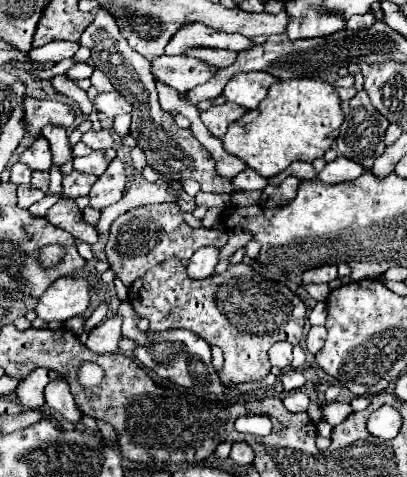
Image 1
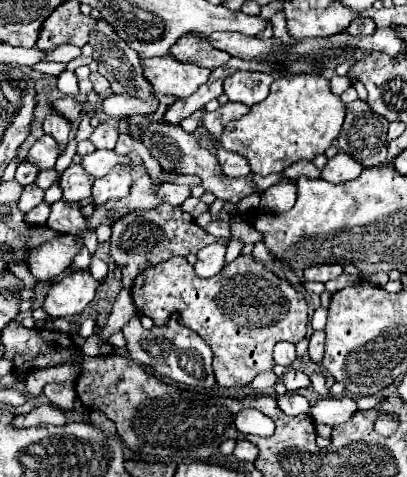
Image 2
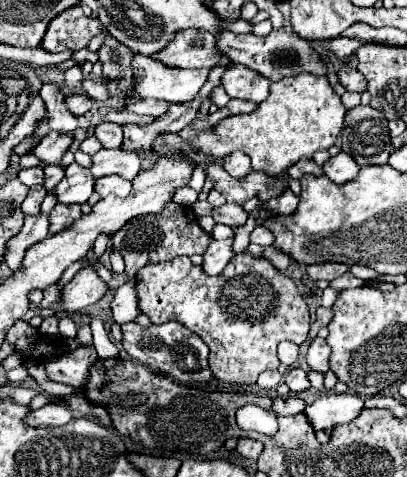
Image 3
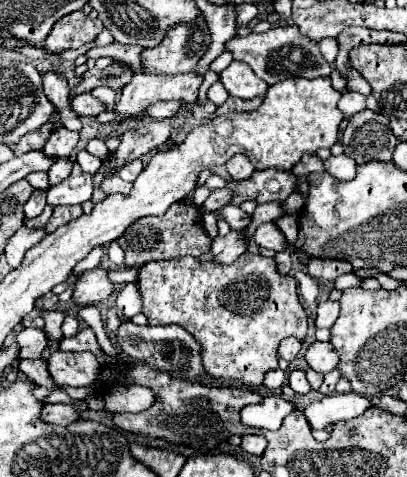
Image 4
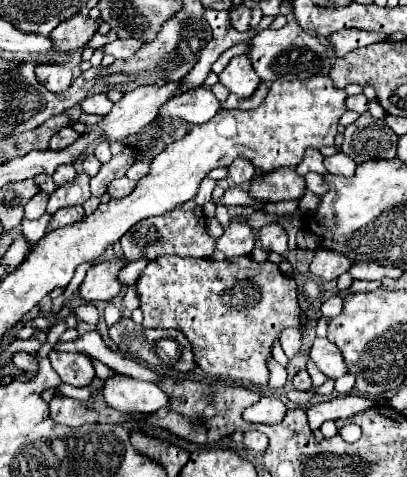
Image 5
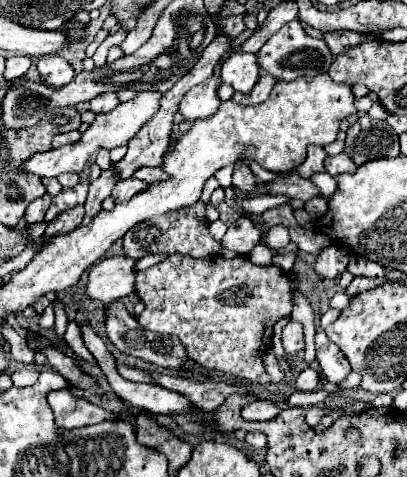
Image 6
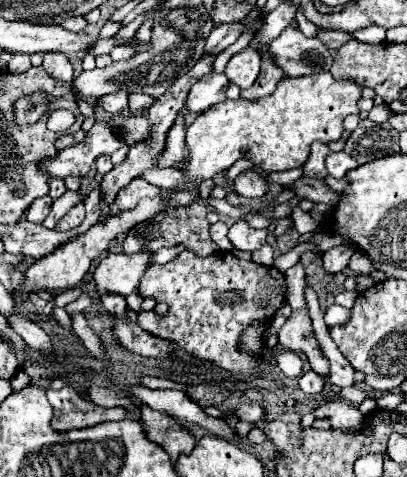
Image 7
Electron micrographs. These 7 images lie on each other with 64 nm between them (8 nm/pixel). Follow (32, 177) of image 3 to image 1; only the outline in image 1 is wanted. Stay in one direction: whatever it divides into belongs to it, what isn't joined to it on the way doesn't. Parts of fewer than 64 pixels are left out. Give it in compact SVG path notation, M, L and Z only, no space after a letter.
M18 162L18 164L12 166L10 182L14 182L14 184L30 184L30 176L32 176L32 170L26 164Z

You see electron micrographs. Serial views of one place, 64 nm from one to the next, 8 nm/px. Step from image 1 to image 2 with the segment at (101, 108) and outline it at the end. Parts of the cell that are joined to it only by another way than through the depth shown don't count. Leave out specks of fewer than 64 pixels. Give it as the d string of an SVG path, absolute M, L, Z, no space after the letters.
M112 94L104 100L102 108L108 116L120 120L122 116L130 116L130 114L154 114L158 110L158 104L160 104L158 98L140 100L124 94Z

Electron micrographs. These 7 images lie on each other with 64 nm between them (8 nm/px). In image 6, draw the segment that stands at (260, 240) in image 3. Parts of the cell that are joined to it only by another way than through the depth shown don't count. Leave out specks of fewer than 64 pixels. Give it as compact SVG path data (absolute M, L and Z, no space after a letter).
M278 224L272 226L268 231L267 237L265 237L265 242L267 246L274 250L280 250L280 248L286 248L288 242L290 242L290 236L288 236L288 228Z

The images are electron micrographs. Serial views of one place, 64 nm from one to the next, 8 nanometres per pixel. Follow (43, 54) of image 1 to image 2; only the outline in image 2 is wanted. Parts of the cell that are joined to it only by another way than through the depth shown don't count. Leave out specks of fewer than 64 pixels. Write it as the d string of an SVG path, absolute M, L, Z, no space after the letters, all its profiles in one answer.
M63 44L52 51L46 51L44 61L68 63L81 55L81 49L71 44Z

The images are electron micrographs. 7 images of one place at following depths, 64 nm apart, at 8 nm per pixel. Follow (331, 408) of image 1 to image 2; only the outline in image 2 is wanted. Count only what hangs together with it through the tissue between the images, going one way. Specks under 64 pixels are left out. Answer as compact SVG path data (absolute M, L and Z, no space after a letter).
M336 396L336 398L320 398L314 406L310 406L308 416L314 420L314 424L328 424L328 426L338 426L348 422L354 414L358 412L356 400L350 396Z

